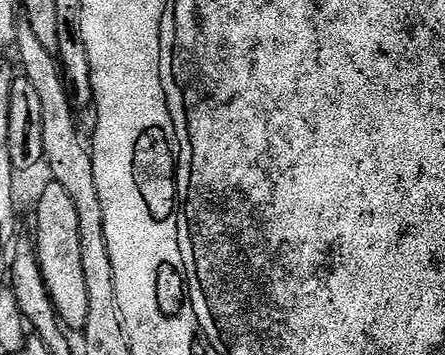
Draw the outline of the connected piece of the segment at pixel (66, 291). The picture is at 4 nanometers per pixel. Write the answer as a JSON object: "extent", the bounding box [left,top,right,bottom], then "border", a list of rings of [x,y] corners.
{"extent":[34,181,88,331],"border":[[[52,181],[42,197],[34,203],[36,209],[36,258],[42,267],[42,279],[46,279],[46,291],[54,303],[54,311],[60,316],[65,330],[83,331],[88,317],[88,293],[86,278],[82,272],[82,247],[78,244],[78,211],[70,194]]]}

